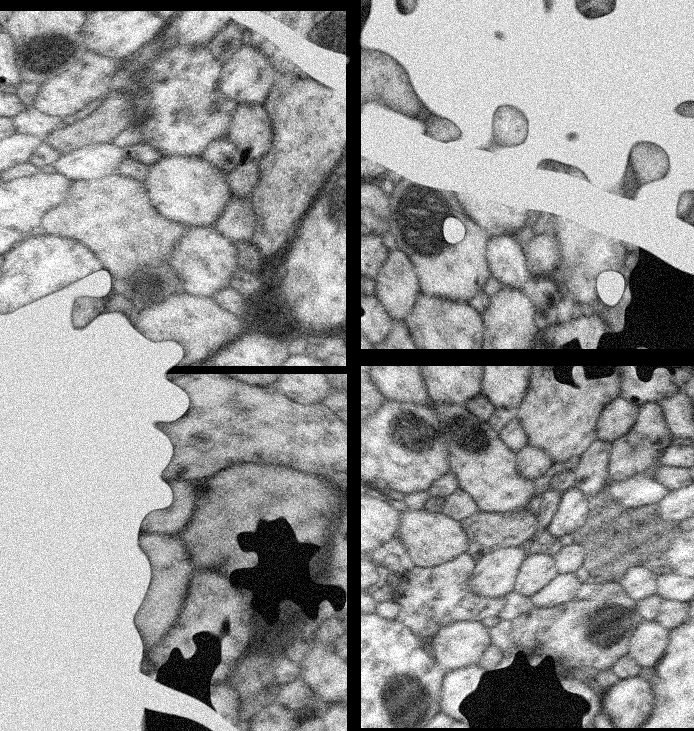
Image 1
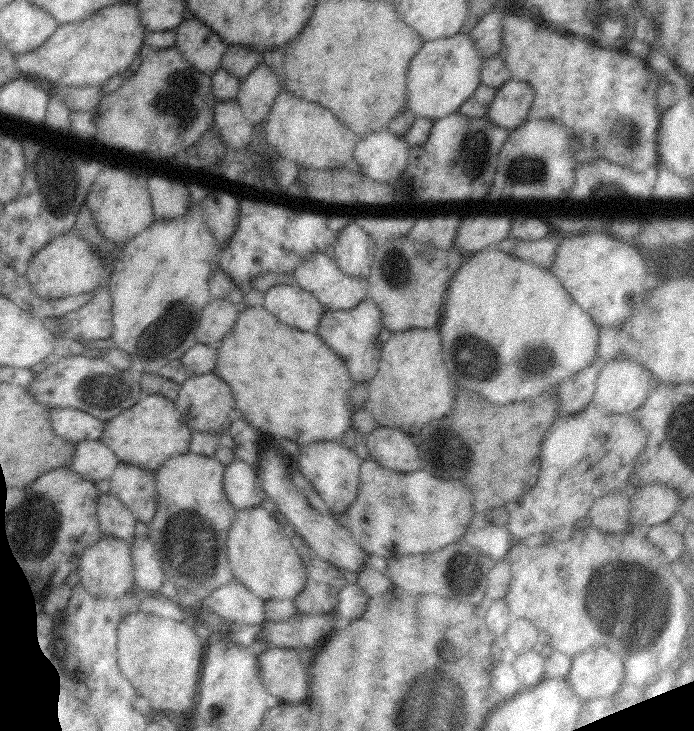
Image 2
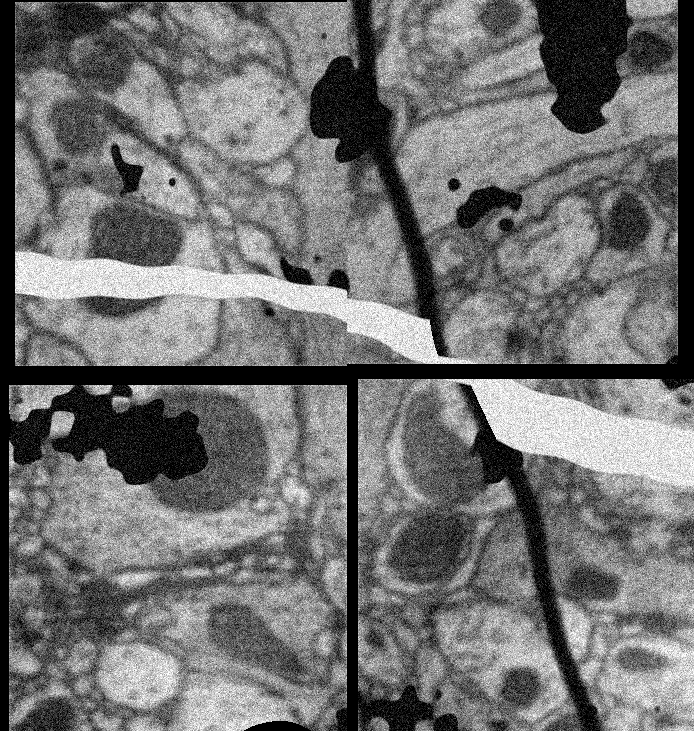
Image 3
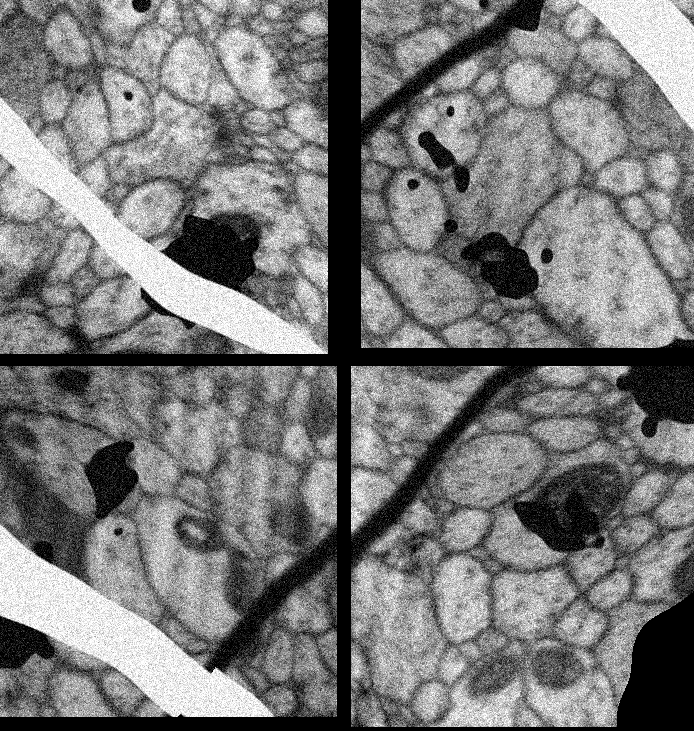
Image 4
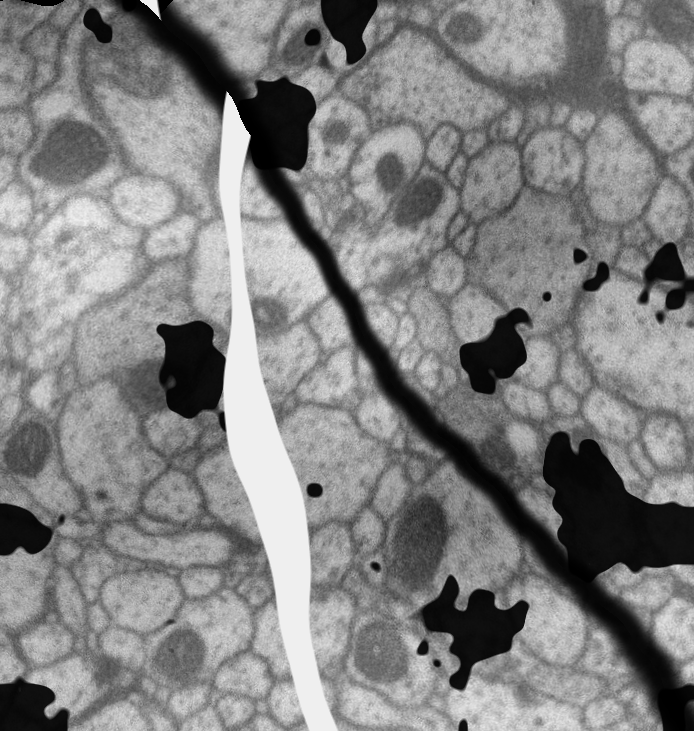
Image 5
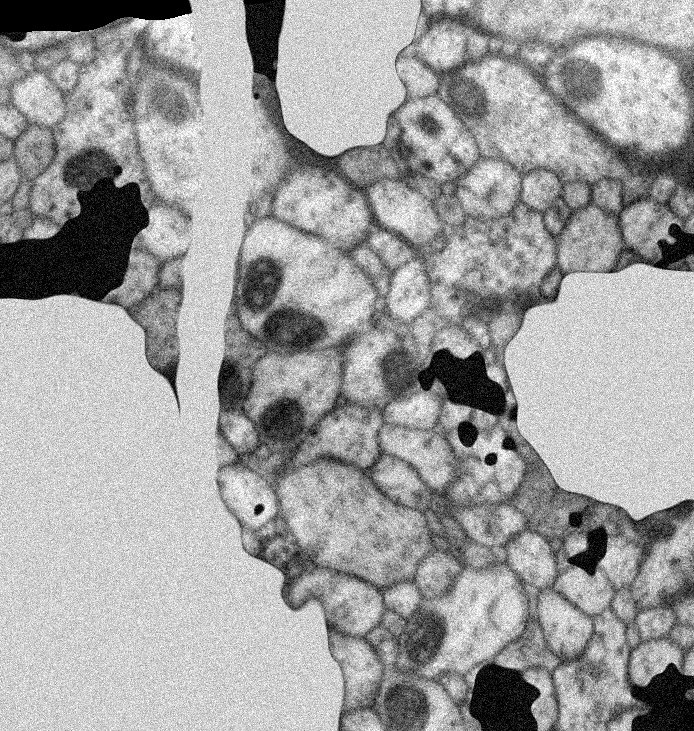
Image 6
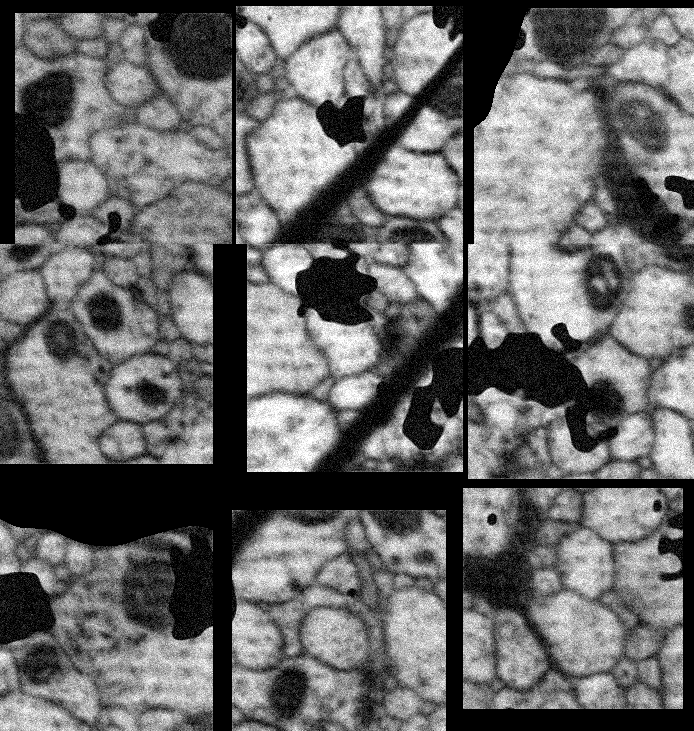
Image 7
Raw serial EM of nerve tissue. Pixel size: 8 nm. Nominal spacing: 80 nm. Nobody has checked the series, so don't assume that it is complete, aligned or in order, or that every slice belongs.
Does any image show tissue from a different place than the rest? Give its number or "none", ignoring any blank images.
3

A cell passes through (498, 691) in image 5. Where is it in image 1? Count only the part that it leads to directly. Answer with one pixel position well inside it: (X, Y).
(369, 520)

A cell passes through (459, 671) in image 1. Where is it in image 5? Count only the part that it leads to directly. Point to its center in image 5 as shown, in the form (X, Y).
(681, 628)

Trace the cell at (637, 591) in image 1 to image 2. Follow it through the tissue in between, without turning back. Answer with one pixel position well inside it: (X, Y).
(228, 121)

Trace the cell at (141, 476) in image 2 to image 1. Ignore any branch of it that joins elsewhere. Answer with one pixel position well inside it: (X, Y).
(396, 288)

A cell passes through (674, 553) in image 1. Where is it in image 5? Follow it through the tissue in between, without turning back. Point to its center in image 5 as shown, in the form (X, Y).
(482, 325)

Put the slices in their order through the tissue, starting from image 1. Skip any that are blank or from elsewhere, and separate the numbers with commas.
1, 4, 6, 7, 2, 5

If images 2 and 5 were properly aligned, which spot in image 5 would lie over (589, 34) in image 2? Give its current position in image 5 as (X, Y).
(461, 54)

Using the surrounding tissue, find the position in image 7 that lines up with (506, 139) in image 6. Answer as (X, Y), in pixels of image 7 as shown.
(87, 394)

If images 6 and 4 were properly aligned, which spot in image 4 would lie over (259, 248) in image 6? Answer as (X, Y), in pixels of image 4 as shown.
(164, 515)

